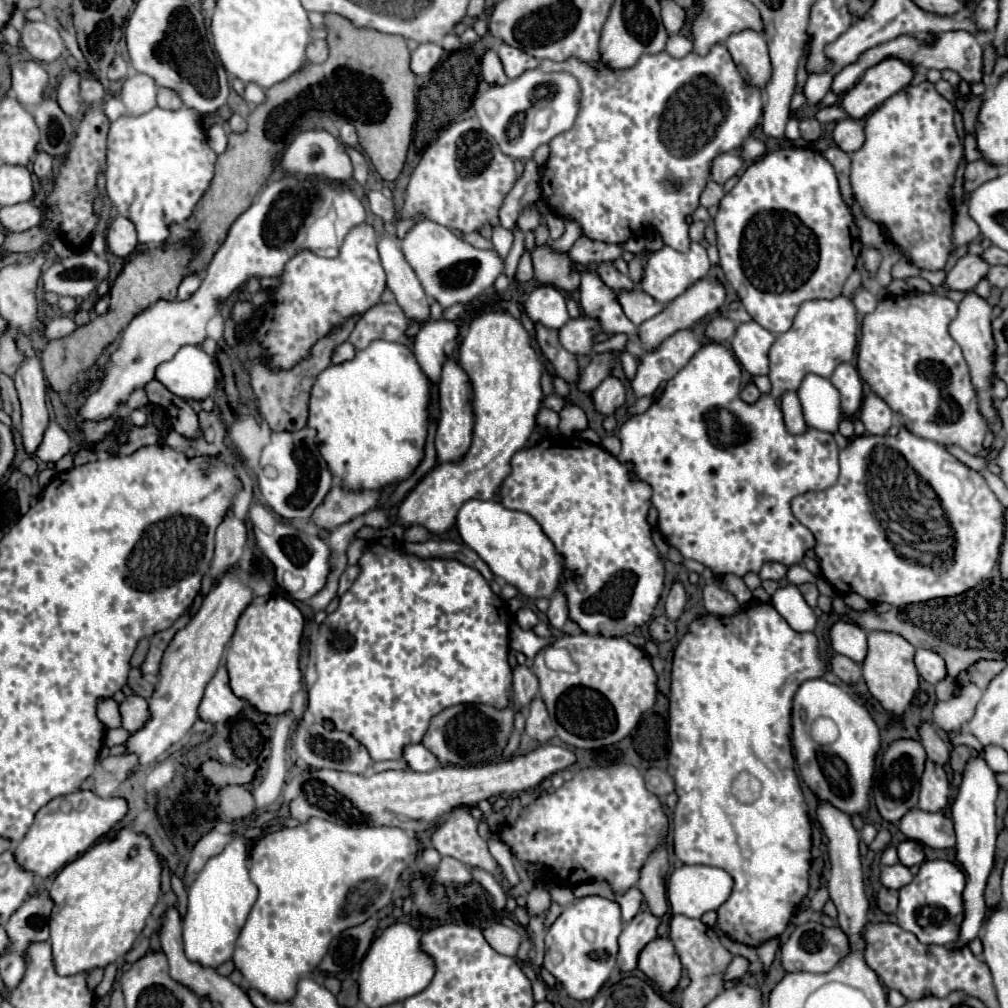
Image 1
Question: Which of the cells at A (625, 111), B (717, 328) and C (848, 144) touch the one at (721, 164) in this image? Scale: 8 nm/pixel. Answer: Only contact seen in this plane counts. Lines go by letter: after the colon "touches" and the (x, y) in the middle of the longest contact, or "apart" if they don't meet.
A: touches (716, 157)
B: apart
C: apart

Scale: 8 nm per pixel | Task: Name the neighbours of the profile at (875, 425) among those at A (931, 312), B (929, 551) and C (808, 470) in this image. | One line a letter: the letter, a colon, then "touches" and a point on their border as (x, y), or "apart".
A: touches (882, 400)
B: touches (878, 434)
C: apart

